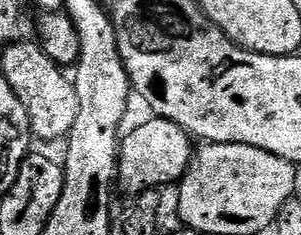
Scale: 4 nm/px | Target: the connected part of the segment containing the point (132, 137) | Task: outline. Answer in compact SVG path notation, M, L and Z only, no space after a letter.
M148 117L132 132L120 140L120 161L118 164L118 187L135 197L144 191L164 189L167 183L179 184L194 162L193 136L182 130L177 123L159 117Z

